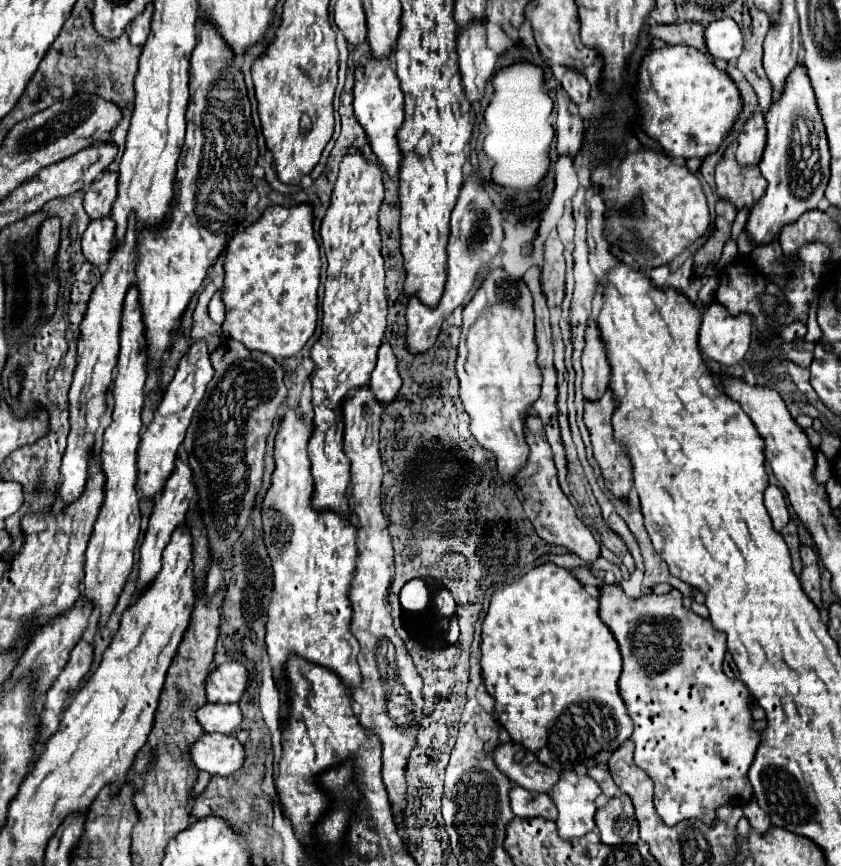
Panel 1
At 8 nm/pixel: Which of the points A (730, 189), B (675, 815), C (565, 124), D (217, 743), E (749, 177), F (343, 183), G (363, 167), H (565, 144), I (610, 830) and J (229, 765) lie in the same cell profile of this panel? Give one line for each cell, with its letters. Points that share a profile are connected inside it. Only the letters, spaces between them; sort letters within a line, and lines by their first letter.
A E
B
C H
D J
F G
I

